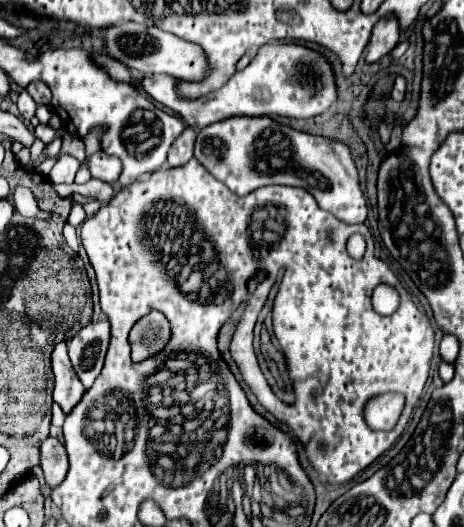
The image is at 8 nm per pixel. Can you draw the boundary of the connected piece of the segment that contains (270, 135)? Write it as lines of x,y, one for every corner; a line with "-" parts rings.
234,116
202,128
196,138
194,156
238,196
268,184
296,186
306,188
322,210
346,224
366,220
368,206
358,184
358,172
350,148
342,142
298,132
268,116

